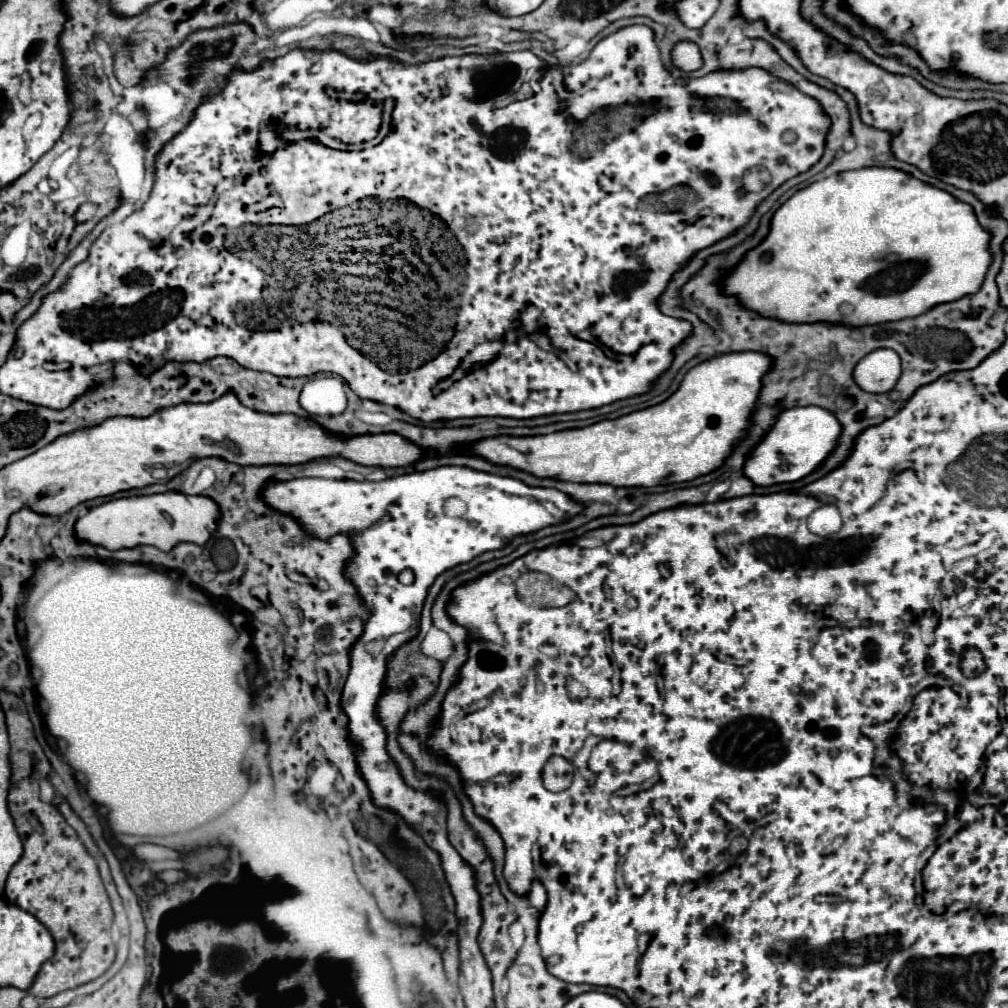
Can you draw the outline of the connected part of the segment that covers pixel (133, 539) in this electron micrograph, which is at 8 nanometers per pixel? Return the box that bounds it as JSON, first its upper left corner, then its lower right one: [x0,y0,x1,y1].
[76,491,220,551]

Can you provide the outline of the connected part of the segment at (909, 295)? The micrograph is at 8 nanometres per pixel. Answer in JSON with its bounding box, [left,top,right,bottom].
[724,167,992,327]

